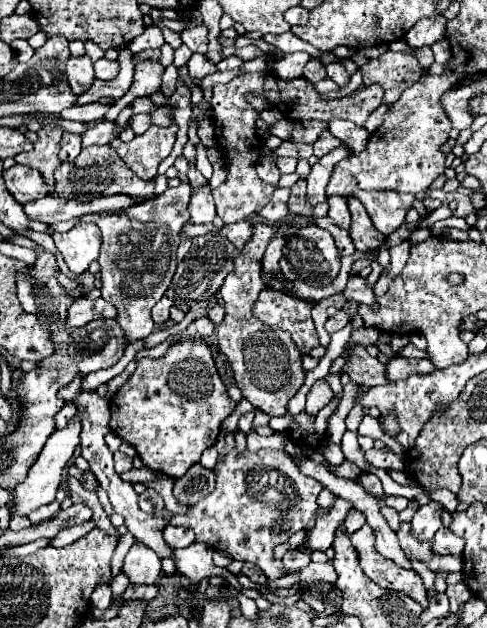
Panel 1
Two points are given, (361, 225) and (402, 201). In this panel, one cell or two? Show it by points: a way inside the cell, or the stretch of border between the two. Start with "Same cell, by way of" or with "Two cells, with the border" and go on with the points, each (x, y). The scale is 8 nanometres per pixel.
Two cells, with the border (352, 195), (361, 201), (374, 227), (386, 237)

